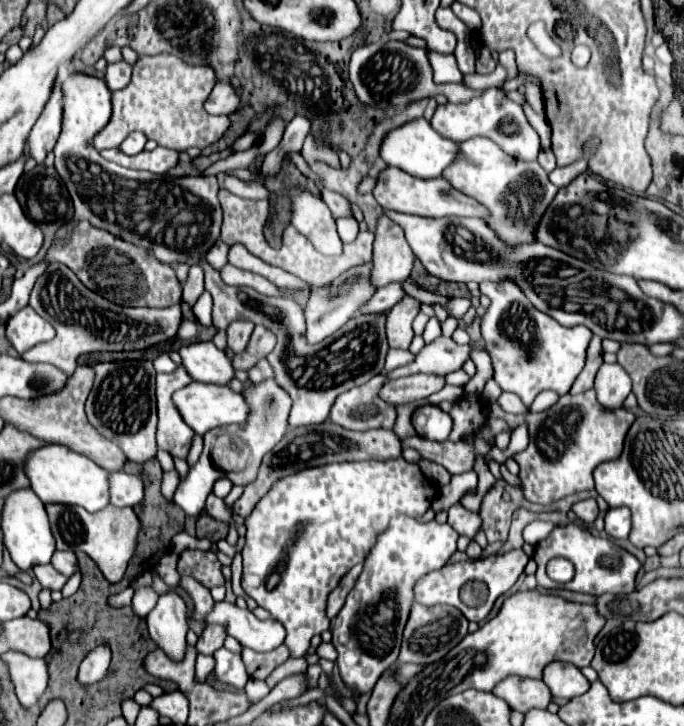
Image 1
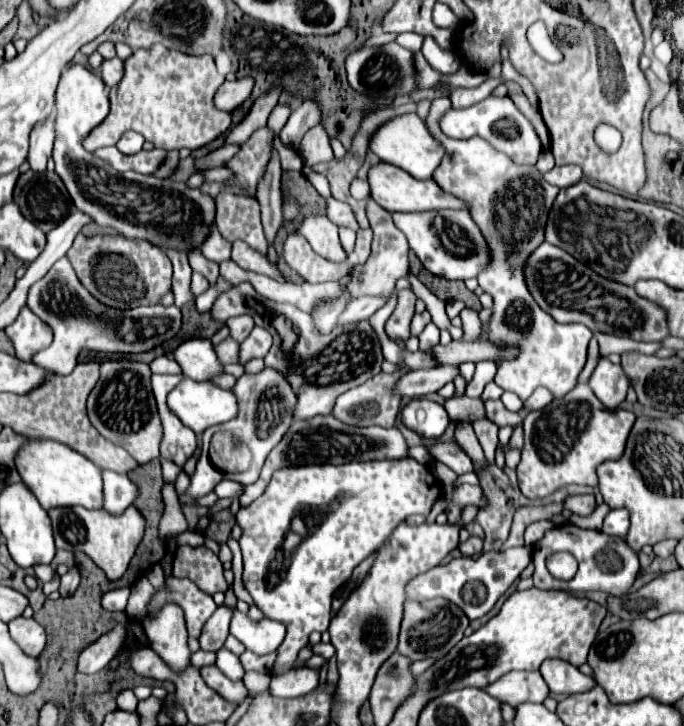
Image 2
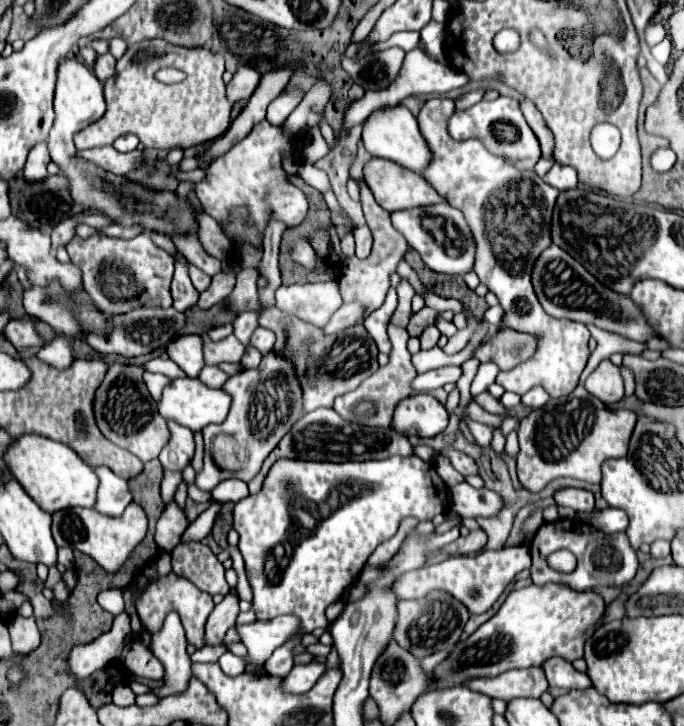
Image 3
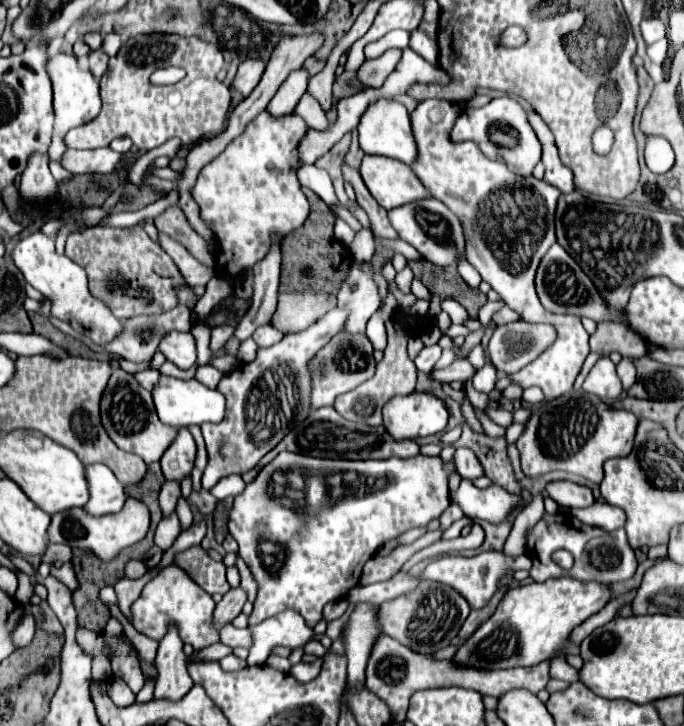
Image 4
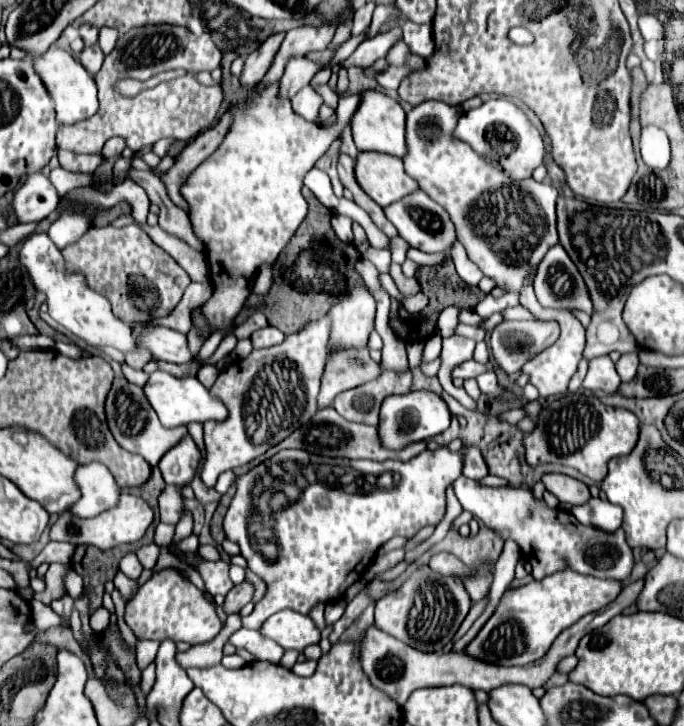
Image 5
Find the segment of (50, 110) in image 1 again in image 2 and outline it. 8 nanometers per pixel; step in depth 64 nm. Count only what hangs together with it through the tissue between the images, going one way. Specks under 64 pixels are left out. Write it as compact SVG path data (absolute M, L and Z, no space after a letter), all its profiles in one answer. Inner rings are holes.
M54 120L40 124L32 136L30 136L30 152L28 152L28 164L32 172L44 172L46 162L52 156L52 144L54 144Z

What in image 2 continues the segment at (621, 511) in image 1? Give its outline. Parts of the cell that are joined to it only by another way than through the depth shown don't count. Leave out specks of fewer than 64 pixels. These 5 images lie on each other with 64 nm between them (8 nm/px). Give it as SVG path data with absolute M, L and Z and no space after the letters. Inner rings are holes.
M610 510L604 518L602 532L608 536L626 536L628 526L630 526L628 510Z

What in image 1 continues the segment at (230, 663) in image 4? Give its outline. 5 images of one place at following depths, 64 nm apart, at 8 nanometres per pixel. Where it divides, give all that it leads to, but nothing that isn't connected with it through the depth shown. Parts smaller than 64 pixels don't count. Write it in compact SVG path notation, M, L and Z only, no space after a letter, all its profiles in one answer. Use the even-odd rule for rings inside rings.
M220 648L216 654L216 676L220 682L232 684L238 690L244 690L244 684L248 682L248 674L244 668L244 662L240 658L240 654L234 654L226 648Z

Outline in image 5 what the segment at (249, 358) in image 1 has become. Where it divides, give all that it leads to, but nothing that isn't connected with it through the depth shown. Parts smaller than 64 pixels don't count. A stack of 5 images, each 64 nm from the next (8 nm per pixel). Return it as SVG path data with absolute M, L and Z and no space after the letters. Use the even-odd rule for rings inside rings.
M266 326L266 328L258 330L258 332L254 332L254 336L250 340L252 340L254 348L268 348L268 346L280 344L284 340L284 334L274 326Z

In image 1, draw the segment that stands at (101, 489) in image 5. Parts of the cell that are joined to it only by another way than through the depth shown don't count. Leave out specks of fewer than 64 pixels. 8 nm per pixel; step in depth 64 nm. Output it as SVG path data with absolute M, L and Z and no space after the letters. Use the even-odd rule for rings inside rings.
M110 472L110 504L116 508L134 506L144 498L144 484L138 476L126 472Z

